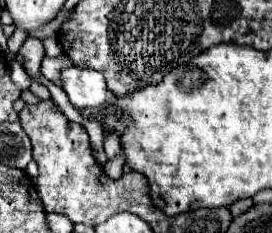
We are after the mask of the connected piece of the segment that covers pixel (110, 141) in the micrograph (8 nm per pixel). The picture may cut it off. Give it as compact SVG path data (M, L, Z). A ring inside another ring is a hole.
M109 132L109 136L105 136L105 140L103 140L103 148L105 148L105 154L107 154L107 158L113 158L119 150L121 150L121 142L119 142L119 138L117 138L117 134L113 132Z

